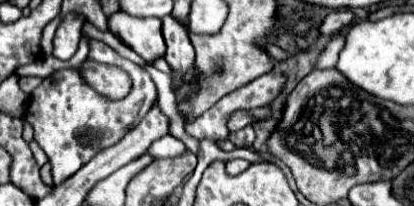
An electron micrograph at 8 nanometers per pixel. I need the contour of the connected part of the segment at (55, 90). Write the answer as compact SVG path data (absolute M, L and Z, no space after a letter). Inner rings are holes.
M91 41L89 59L99 63L111 63L125 69L133 81L131 93L121 101L107 101L97 95L83 79L79 79L77 69L61 69L41 81L41 85L31 93L25 119L35 129L35 139L41 149L47 153L53 167L53 183L59 185L73 173L77 173L93 155L101 149L115 145L143 115L151 109L157 99L157 89L151 77L129 59L123 59L119 53L109 49L105 43L97 45Z

